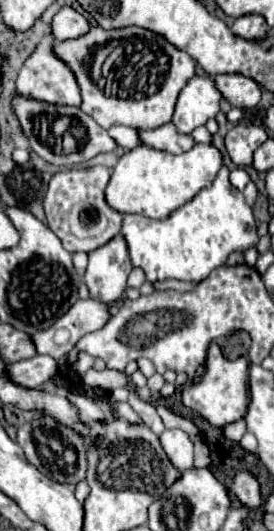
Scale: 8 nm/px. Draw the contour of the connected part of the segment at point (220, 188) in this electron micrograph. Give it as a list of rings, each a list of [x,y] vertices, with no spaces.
[[[222,165],[210,187],[202,189],[192,201],[176,209],[164,221],[144,215],[124,215],[122,235],[128,243],[132,265],[144,269],[148,281],[180,279],[200,283],[212,269],[224,265],[230,253],[244,253],[258,243],[252,209],[246,205],[244,195],[230,185],[228,173],[228,167]]]

